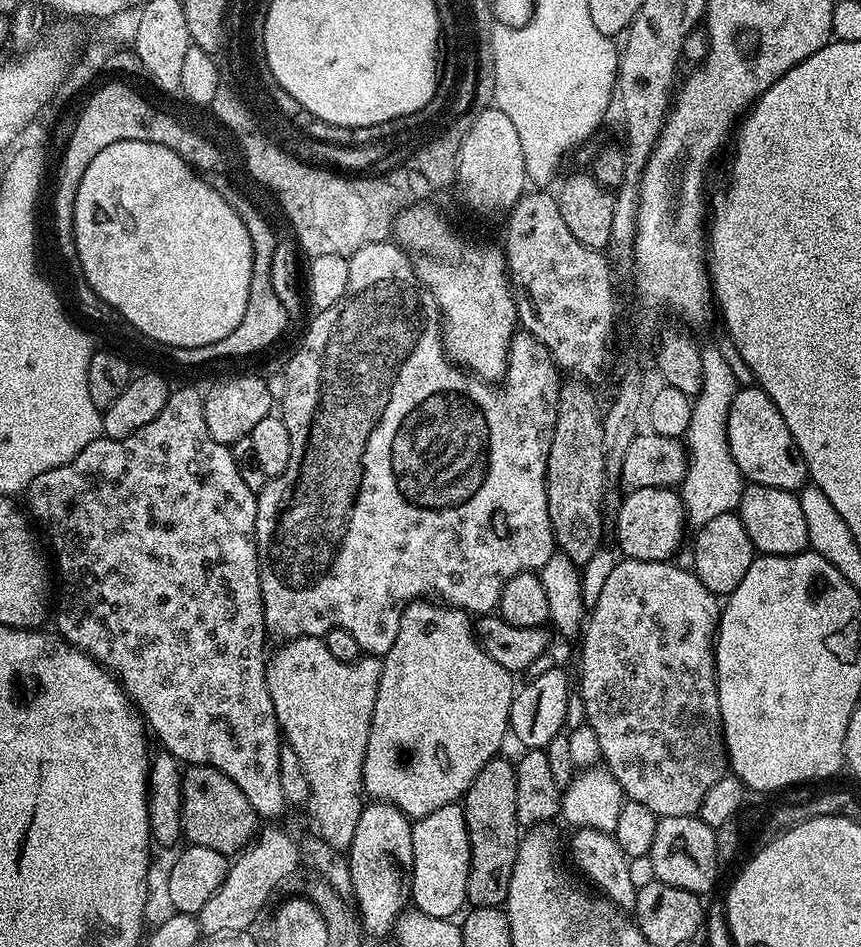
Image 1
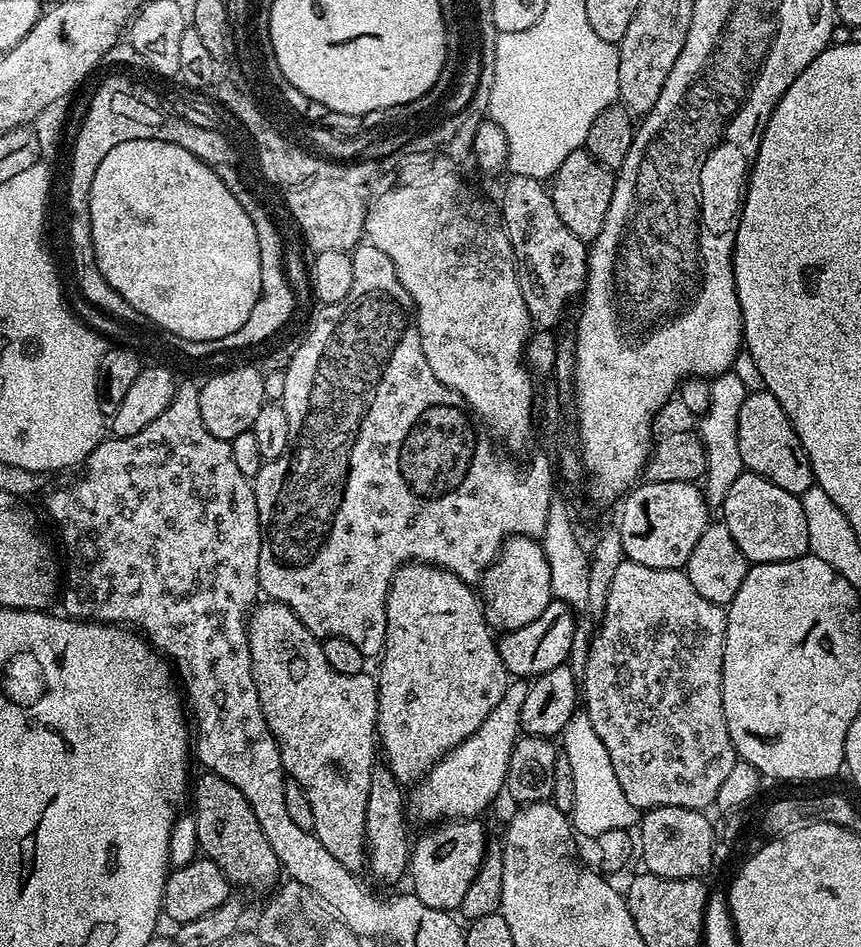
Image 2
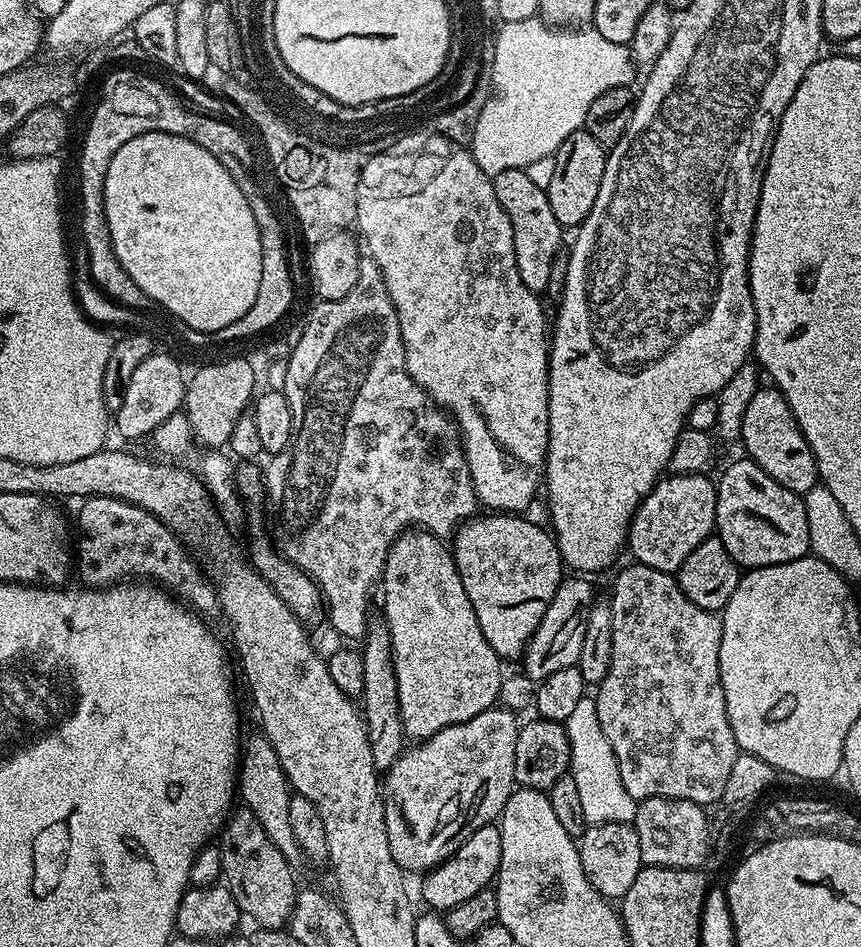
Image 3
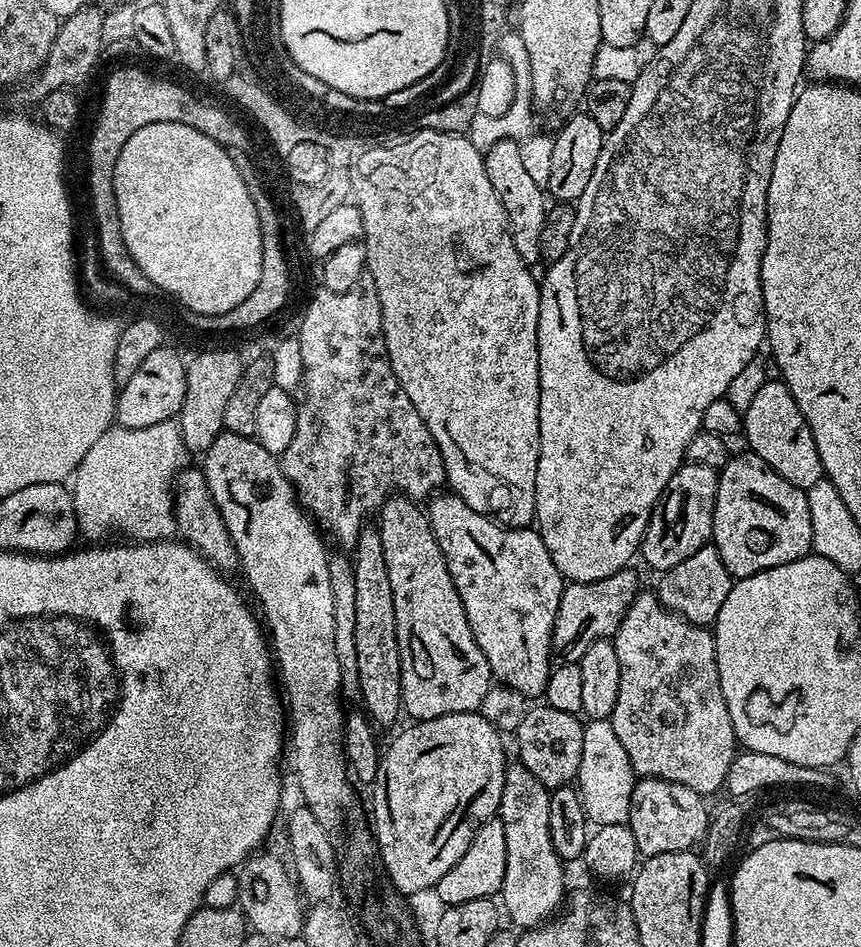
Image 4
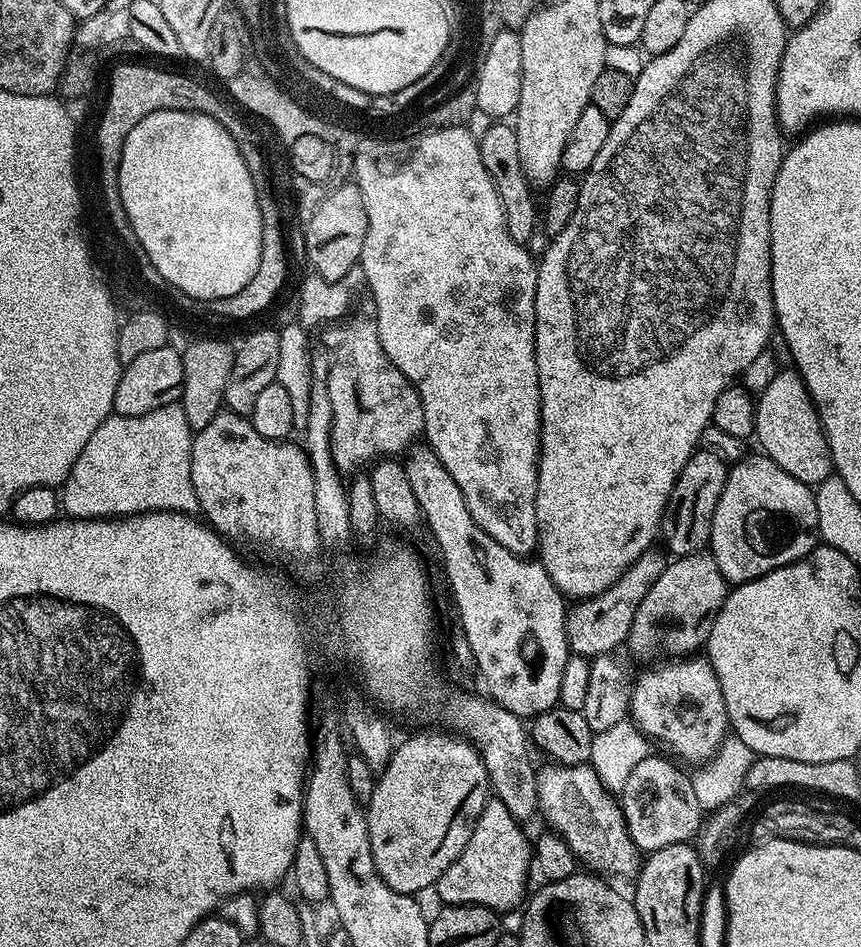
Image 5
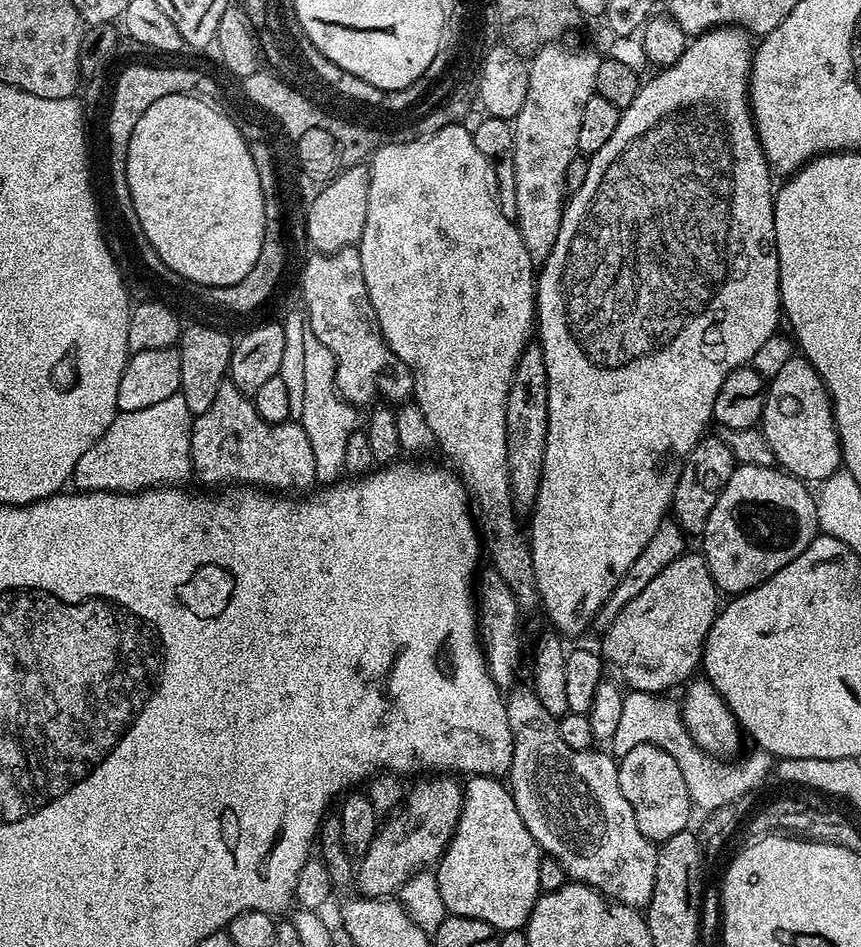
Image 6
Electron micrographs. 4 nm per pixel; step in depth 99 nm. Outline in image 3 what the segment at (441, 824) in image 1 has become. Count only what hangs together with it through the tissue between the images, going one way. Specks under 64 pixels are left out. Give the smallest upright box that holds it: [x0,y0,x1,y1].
[420,823,502,910]

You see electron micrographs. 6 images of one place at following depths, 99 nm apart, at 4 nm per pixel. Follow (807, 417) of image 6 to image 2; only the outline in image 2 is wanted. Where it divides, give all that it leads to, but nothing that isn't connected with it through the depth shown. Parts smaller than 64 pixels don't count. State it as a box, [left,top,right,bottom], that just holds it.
[736,390,814,497]

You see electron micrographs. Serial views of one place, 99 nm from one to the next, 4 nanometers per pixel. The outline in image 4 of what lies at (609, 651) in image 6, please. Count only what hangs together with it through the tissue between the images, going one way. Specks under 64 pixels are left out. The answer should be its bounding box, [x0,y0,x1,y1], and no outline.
[658,542,734,626]

